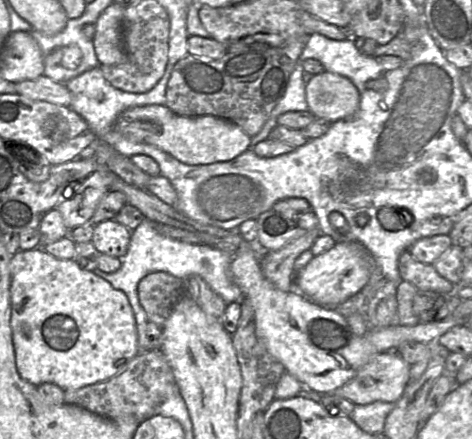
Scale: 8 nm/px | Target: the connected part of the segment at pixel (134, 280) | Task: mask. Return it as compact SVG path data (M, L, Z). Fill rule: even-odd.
M145 218L131 232L128 250L122 258L119 258L122 265L116 272L105 273L99 268L93 271L97 276L108 281L114 289L124 292L127 296L135 316L139 352L153 349L145 333L148 319L139 303L137 293L138 283L146 275L152 272L167 272L185 281L193 275L198 275L215 293L222 297L226 304L243 300L241 290L229 276L233 255L205 244L190 244L168 238L156 230L156 225L159 223Z

